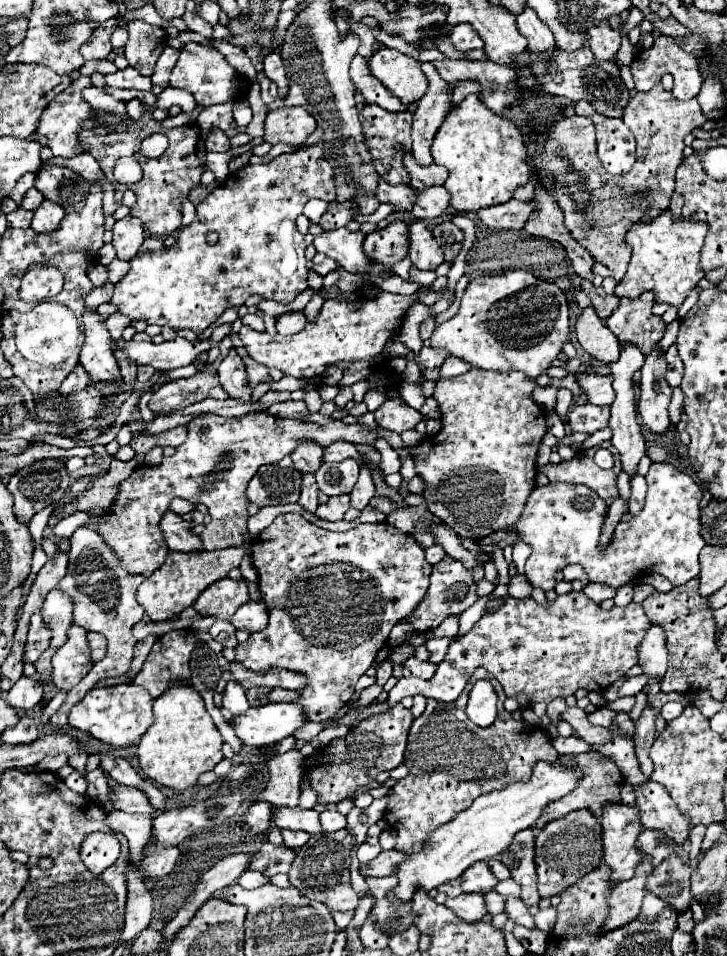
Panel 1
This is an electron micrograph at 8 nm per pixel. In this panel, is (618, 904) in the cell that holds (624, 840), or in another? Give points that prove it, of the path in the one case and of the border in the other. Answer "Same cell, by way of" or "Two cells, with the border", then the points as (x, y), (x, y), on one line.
Two cells, with the border (613, 886), (617, 885), (619, 882), (630, 880), (631, 878), (633, 878), (637, 866), (643, 858)

